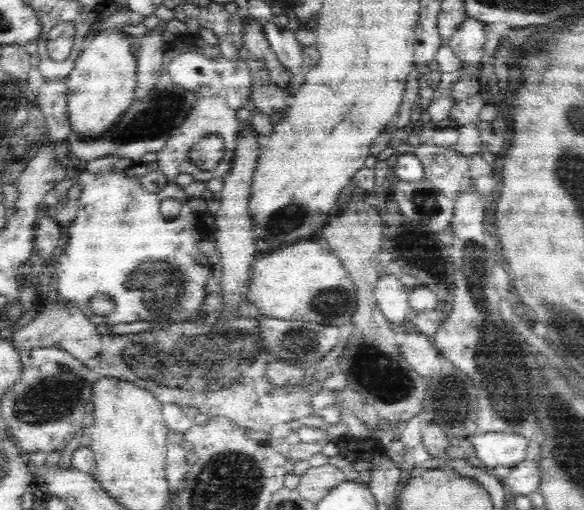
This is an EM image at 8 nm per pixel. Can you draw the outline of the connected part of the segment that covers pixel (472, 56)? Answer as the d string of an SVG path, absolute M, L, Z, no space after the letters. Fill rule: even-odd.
M467 16L461 25L449 37L449 47L459 58L459 69L470 67L479 76L482 68L481 58L485 41L485 27L483 22Z

